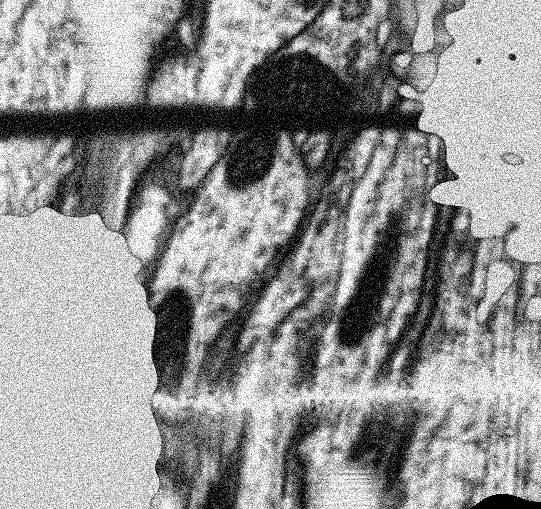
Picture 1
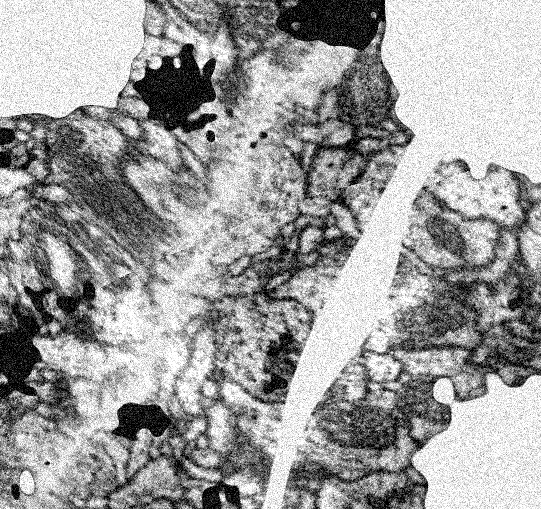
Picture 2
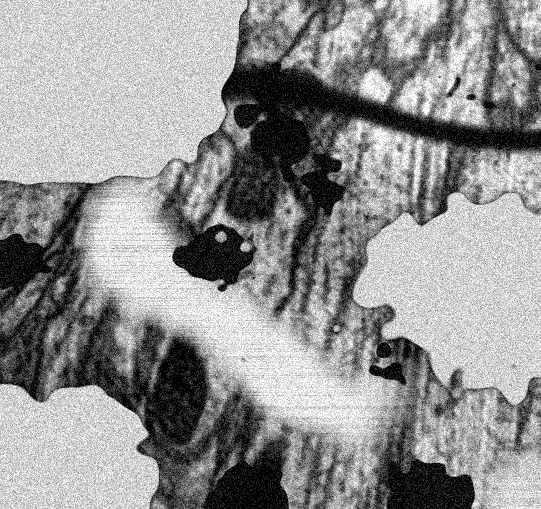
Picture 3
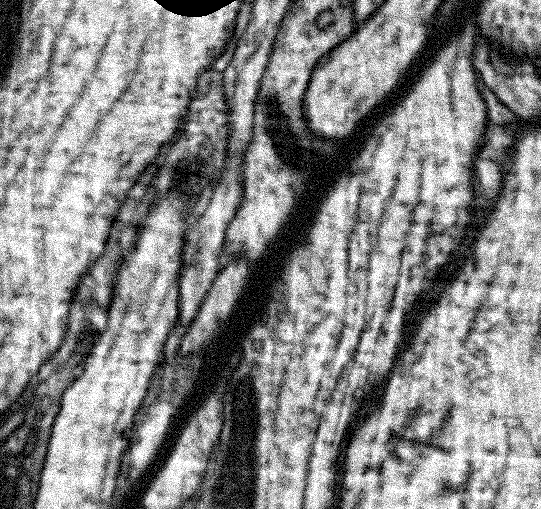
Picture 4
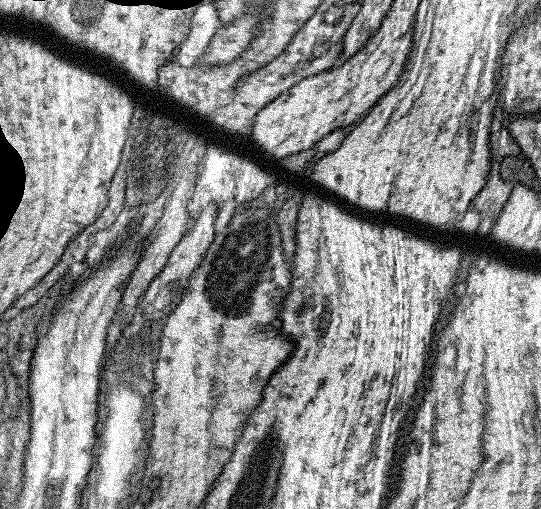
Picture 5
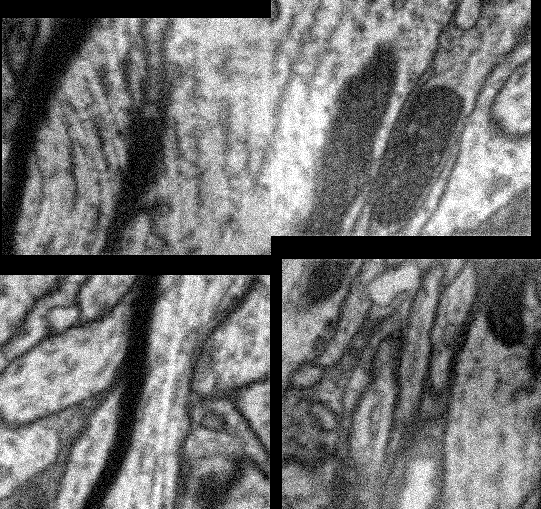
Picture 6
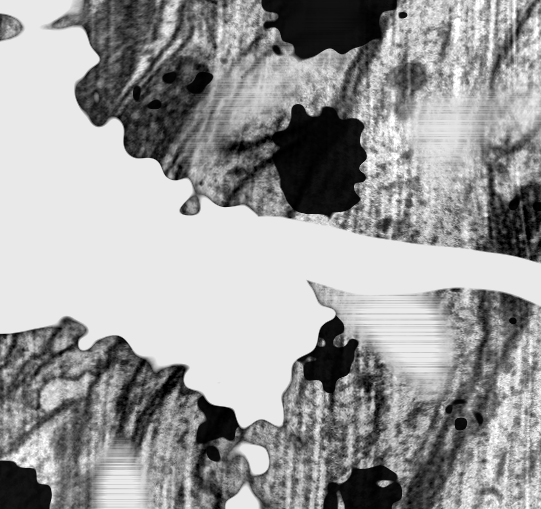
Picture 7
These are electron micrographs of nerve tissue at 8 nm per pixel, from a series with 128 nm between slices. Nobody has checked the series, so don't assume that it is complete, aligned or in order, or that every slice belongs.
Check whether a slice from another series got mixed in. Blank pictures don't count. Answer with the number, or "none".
2

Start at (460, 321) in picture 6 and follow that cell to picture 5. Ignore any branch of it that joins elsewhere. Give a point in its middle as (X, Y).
(174, 277)

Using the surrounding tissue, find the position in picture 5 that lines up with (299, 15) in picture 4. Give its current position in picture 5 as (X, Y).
(291, 33)

